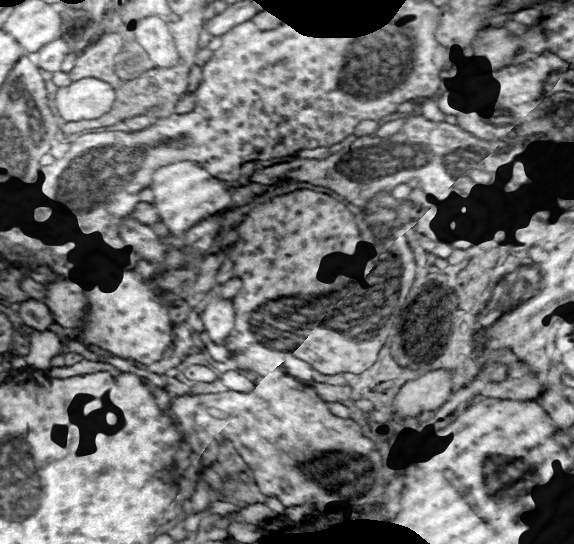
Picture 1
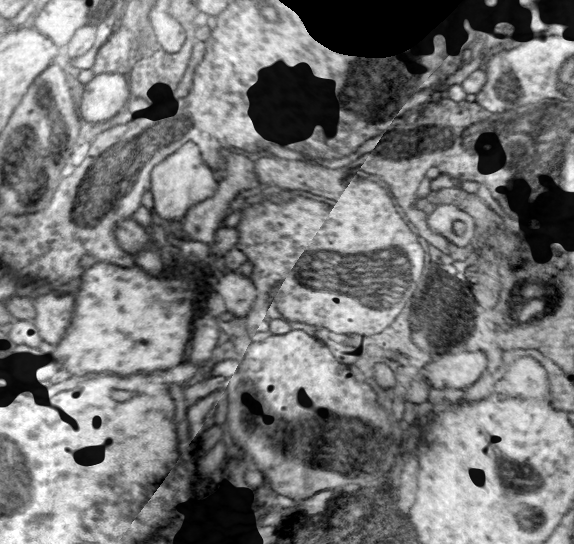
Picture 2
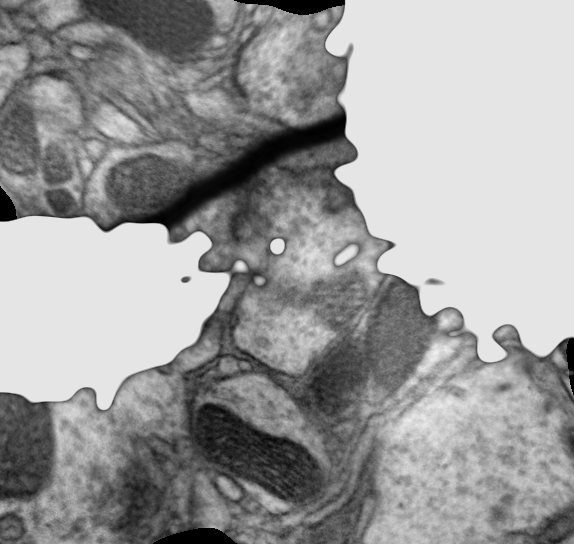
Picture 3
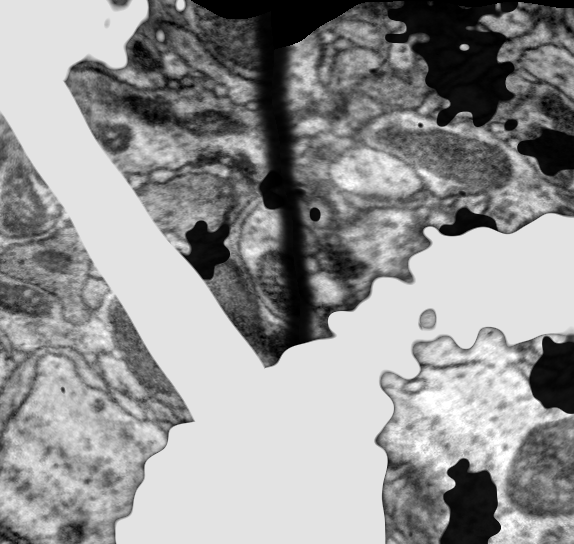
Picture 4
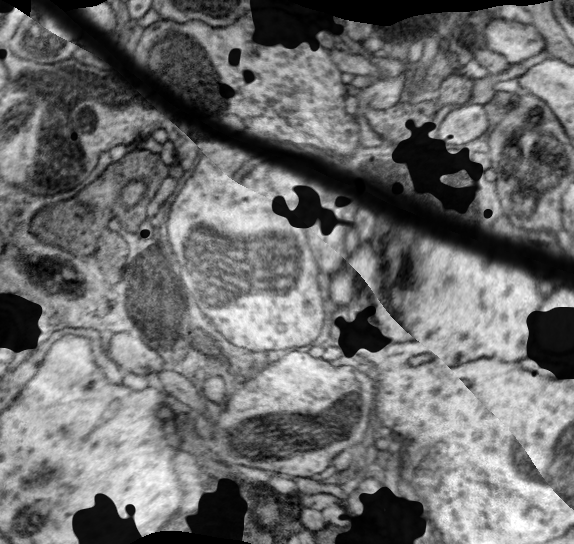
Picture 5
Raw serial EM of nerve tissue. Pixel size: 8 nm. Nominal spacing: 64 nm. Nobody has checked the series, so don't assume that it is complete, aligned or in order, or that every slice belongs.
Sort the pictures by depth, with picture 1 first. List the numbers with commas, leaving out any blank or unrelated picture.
1, 2, 5, 4, 3

